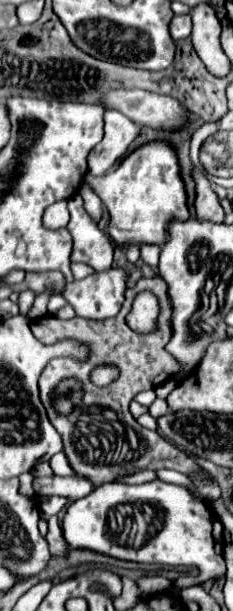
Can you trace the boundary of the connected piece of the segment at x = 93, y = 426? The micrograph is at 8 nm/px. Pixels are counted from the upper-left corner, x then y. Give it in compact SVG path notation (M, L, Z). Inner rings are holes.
M141 278L133 288L127 288L123 308L117 316L109 320L87 320L87 318L71 318L61 320L53 314L45 314L31 322L33 336L43 344L55 344L59 338L71 336L85 344L91 344L91 356L87 362L79 364L69 358L53 358L39 376L41 402L47 410L51 424L63 438L63 452L69 458L71 468L89 478L95 486L105 482L113 482L119 476L133 474L137 470L157 470L171 468L183 474L191 474L199 470L199 466L185 452L163 440L157 432L145 430L137 424L137 420L129 412L129 400L141 390L157 388L165 380L173 378L179 372L179 364L165 352L165 344L171 336L169 324L169 298L165 296L165 282L155 278ZM143 290L149 290L157 296L159 302L159 318L157 328L147 334L139 334L131 330L125 322L125 316L131 312L131 304L135 296ZM101 364L111 364L119 370L119 378L109 386L95 386L91 382L91 372Z

